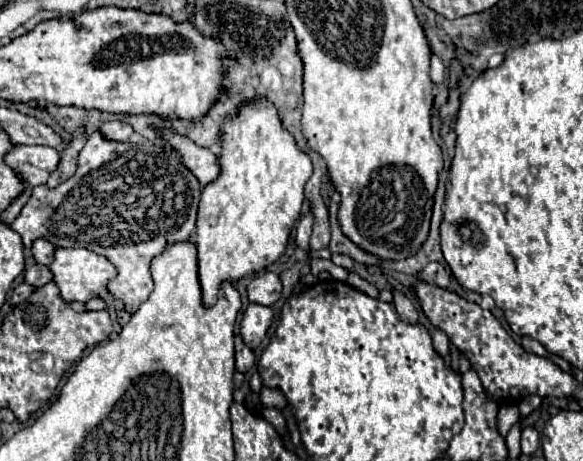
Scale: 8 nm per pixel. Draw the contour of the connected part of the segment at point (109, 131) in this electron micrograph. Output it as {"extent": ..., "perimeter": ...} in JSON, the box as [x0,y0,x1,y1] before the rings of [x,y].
{"extent":[99,121,133,143],"perimeter":[[[109,121],[109,123],[103,123],[103,127],[99,129],[99,133],[109,139],[109,141],[119,141],[119,143],[125,143],[129,139],[129,135],[133,133],[131,125],[127,123],[121,123],[121,121]]]}

